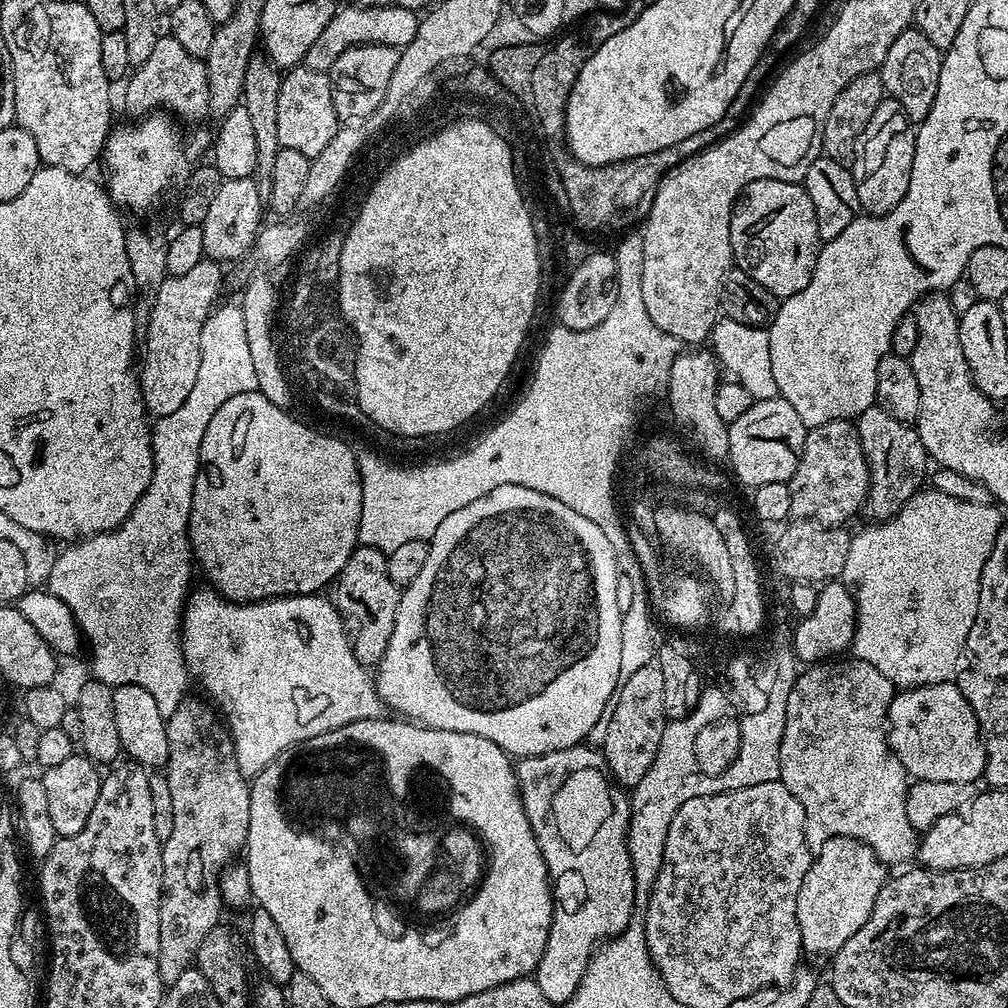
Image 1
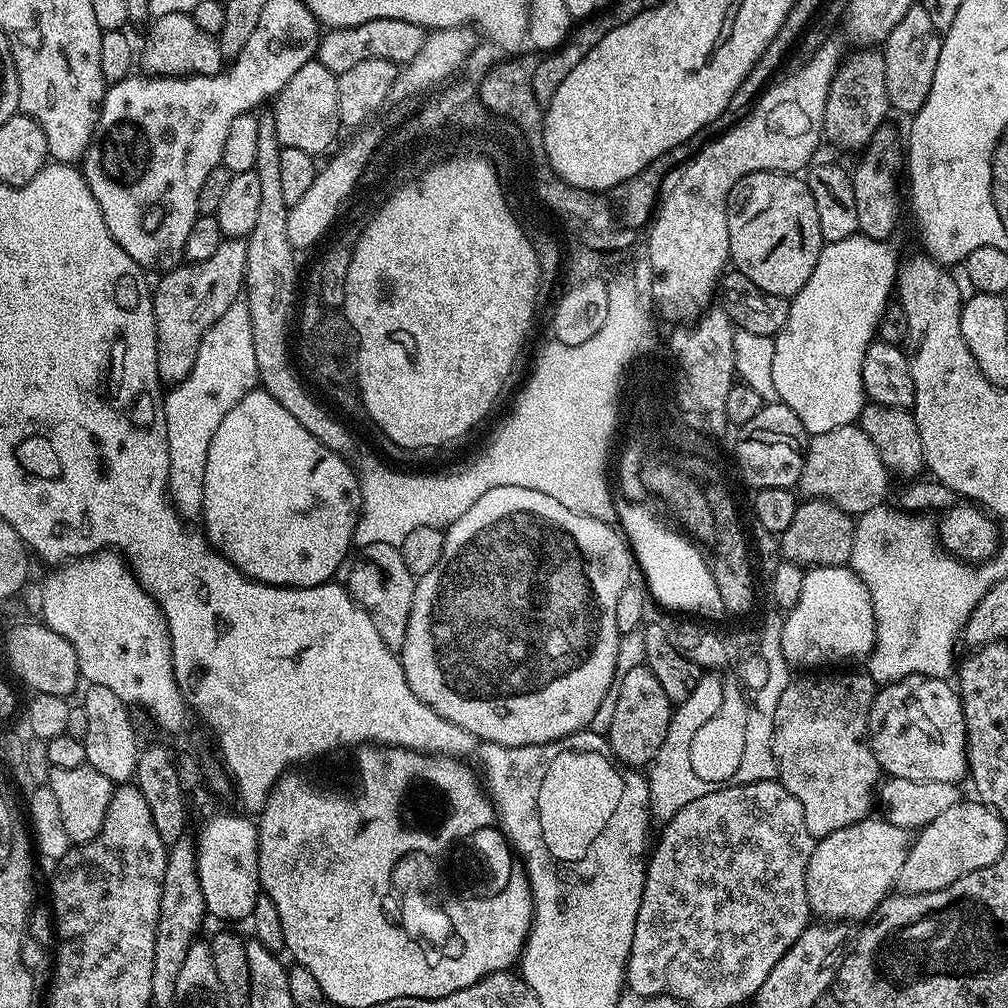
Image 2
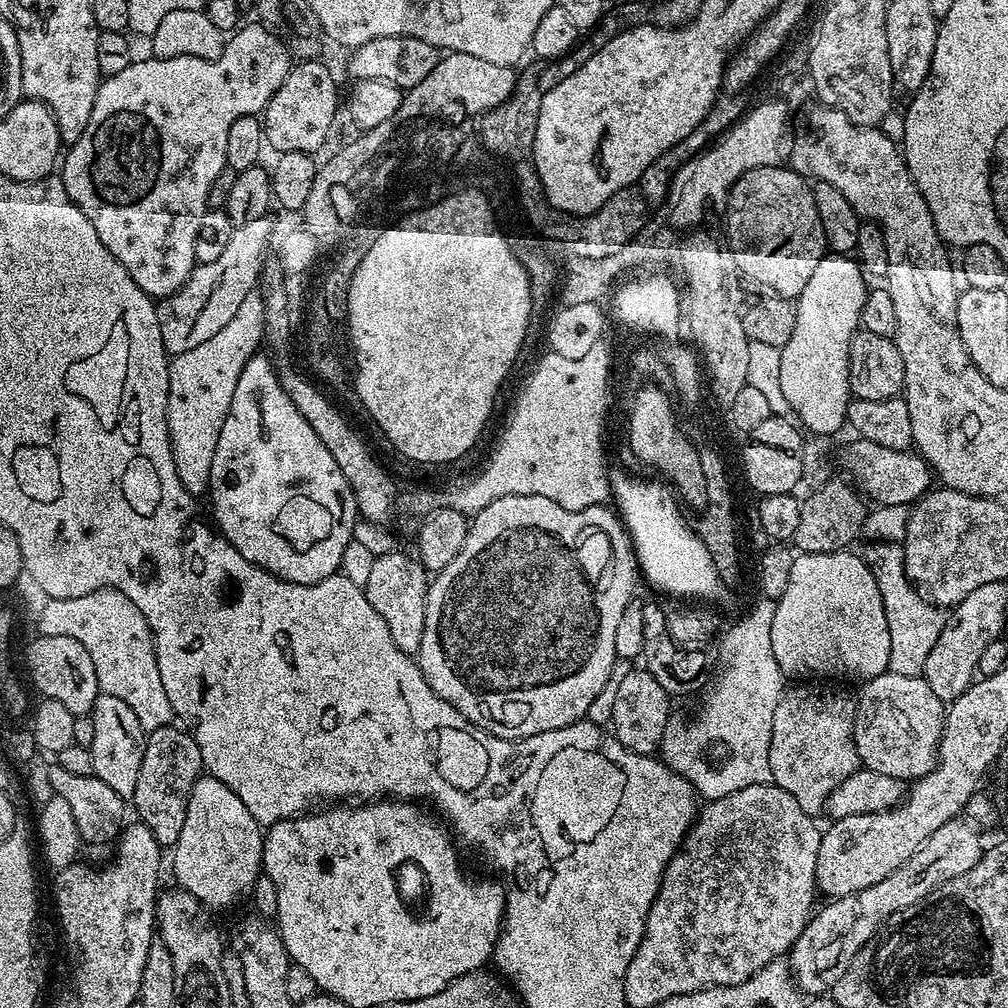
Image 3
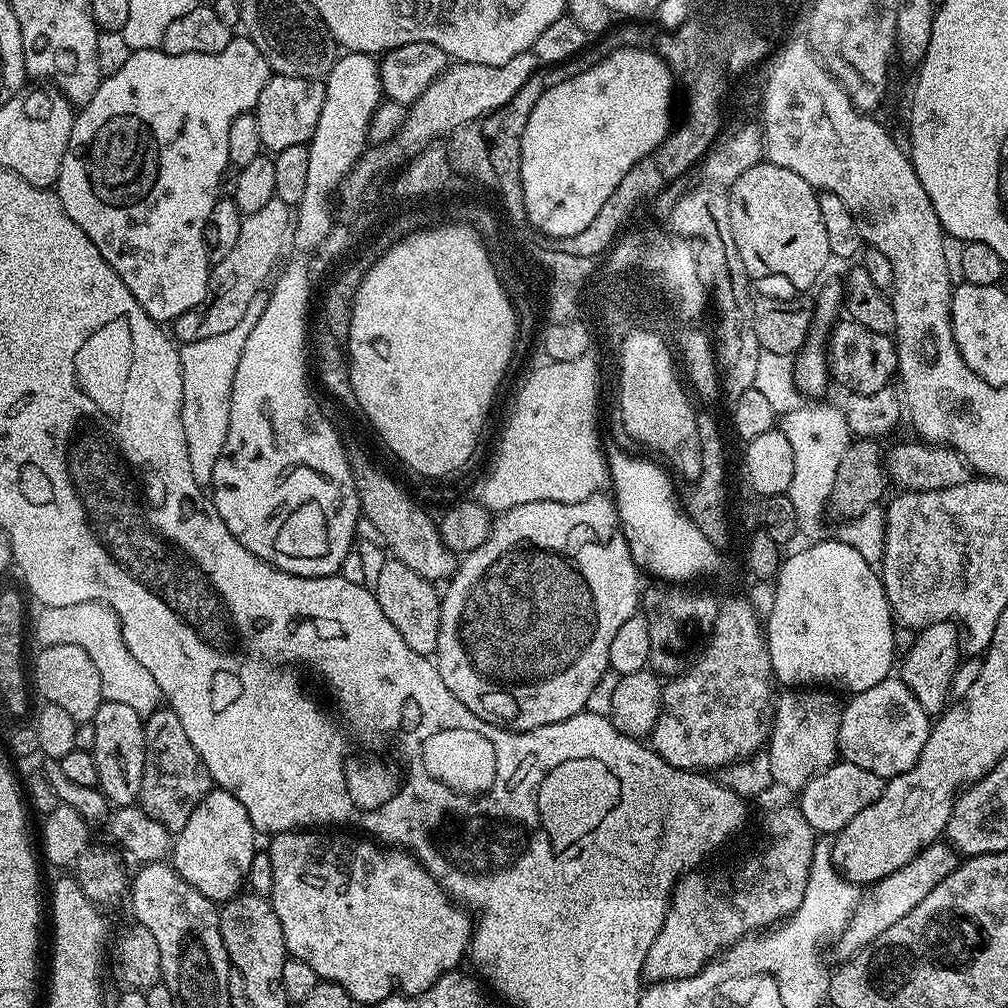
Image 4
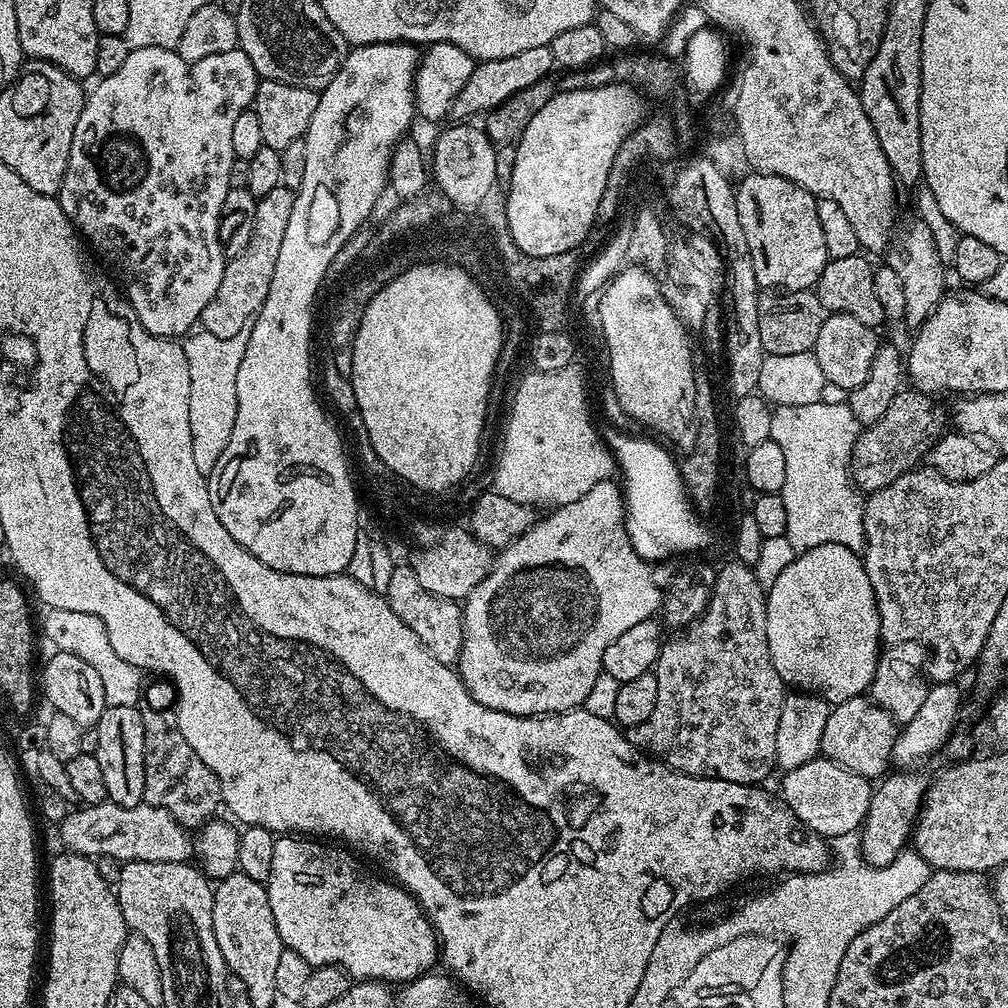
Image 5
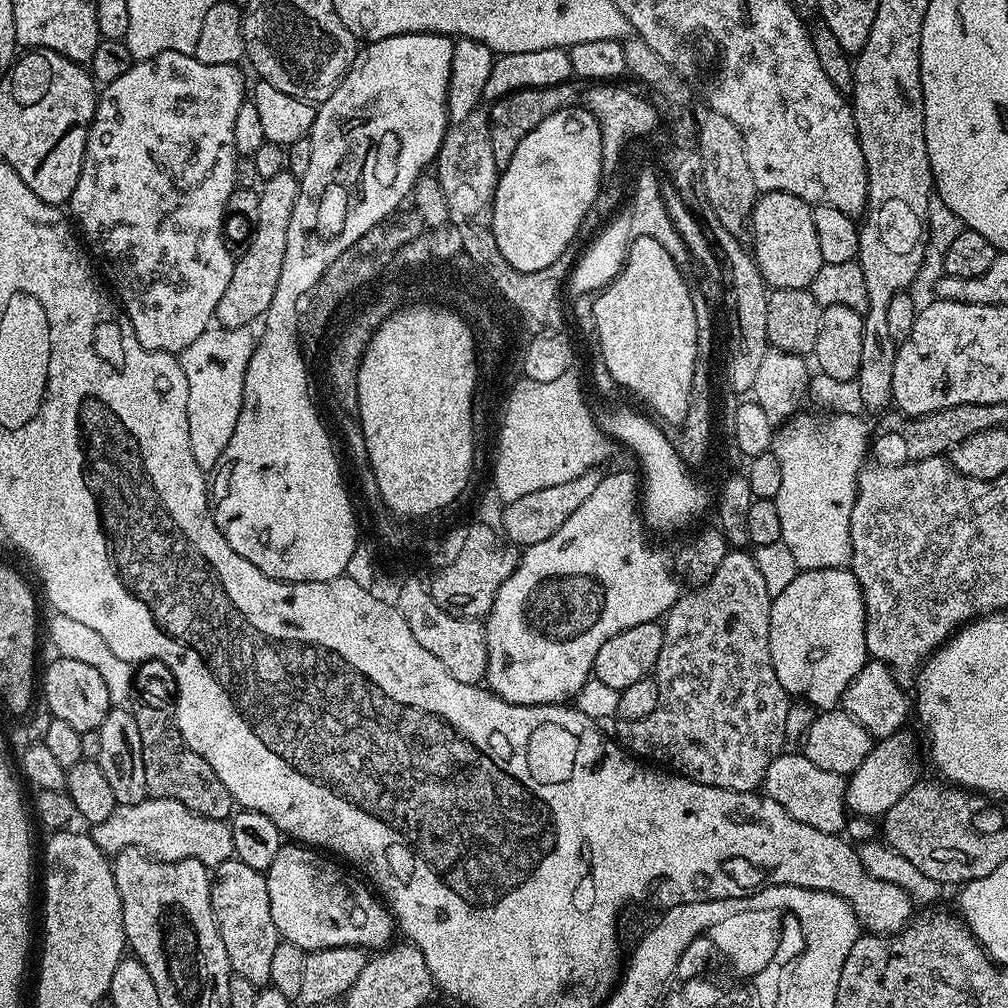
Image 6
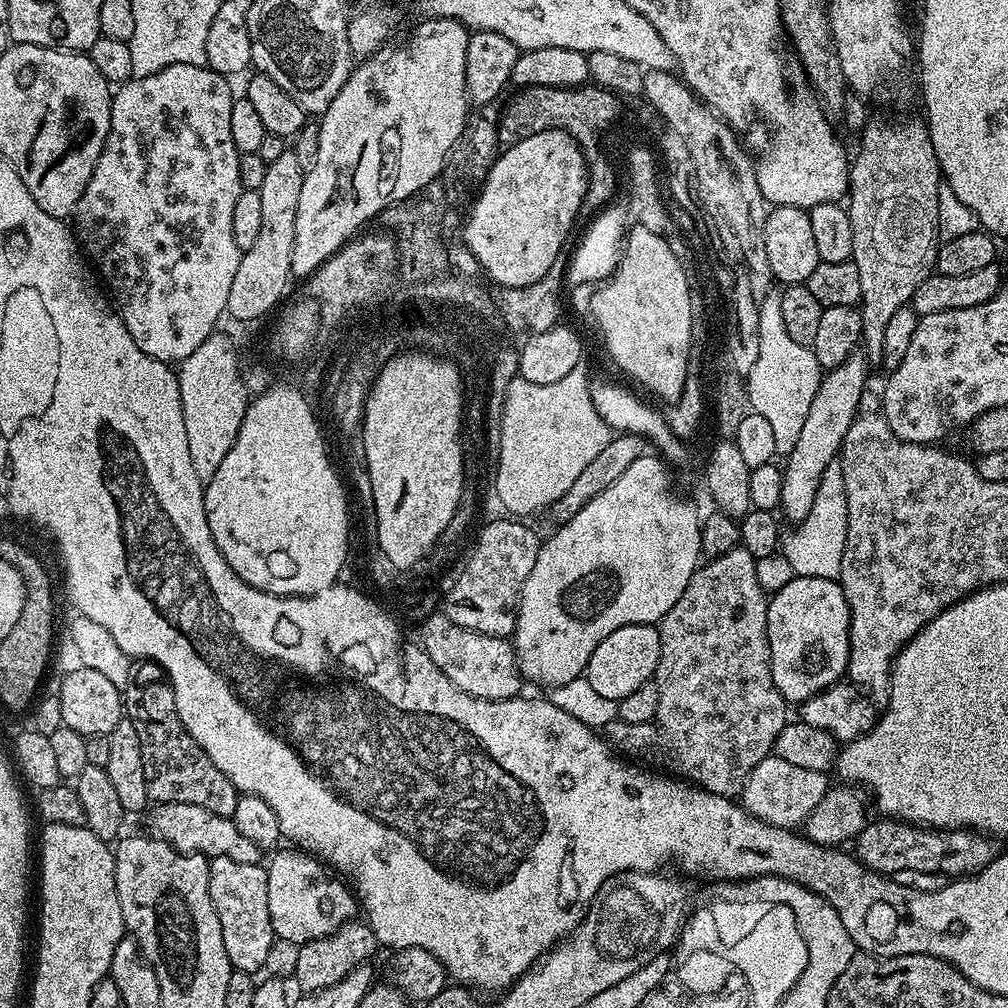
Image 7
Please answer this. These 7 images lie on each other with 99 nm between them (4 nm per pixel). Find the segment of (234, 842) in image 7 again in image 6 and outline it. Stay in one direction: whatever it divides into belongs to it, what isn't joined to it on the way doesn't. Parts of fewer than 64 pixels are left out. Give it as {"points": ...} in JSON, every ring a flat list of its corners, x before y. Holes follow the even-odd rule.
{"points":[[146,798,137,804,117,804,114,814,110,814,106,822,91,825,90,835,105,854,138,848,141,852,166,862,197,860,210,870,234,856,232,830,225,821,205,818,182,806,182,802,174,802,170,798]]}

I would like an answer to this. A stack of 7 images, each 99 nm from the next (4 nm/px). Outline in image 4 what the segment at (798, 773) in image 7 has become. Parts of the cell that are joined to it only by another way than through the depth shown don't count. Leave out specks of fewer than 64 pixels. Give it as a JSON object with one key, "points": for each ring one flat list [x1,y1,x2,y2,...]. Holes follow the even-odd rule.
{"points":[[837,762,809,778,803,788,799,789,798,807,806,818,806,822,810,822,810,826,815,832,835,834,844,829,846,822,850,822,850,818,854,818,854,814,858,814,861,810,866,810,866,806,878,802,885,783,885,777,874,774,870,770,862,770,862,766]]}

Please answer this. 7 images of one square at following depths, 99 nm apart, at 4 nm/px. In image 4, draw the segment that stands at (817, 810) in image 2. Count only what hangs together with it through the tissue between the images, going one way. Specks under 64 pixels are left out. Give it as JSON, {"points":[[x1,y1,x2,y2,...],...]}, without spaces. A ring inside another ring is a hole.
{"points":[[812,686,807,690,784,690,774,704,774,719,770,724,770,739,766,755,770,758,772,779,784,788,799,790,812,776,837,763,838,726,842,700,837,693]]}

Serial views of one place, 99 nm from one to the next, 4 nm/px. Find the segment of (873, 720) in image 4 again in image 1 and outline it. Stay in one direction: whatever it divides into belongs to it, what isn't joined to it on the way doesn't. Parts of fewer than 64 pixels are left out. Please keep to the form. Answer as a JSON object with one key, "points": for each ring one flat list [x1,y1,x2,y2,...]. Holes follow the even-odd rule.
{"points":[[935,682,921,683,919,688,910,688,900,690,895,693,892,705,888,708,888,719,886,721,888,729,888,744,892,747,892,752,902,762,909,777,913,781,929,780,930,782,958,782,959,784,976,784,984,775,984,768,988,765,988,751,984,748,984,737,980,730,980,723,976,720,974,710,970,706,970,702,966,702,966,698,962,694,962,690,956,687,955,683,938,684]]}

